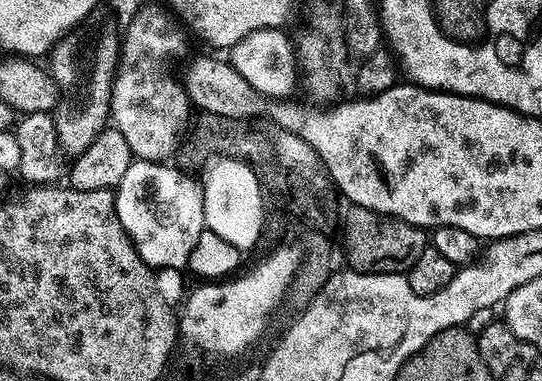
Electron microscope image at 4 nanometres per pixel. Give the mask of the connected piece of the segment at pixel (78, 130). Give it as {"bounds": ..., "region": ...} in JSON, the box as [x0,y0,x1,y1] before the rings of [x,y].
{"bounds":[48,32,119,158],"region":[[[109,32],[94,40],[80,40],[77,34],[71,34],[53,47],[48,60],[48,71],[52,72],[62,93],[73,95],[73,101],[69,105],[66,103],[55,119],[62,151],[75,158],[95,142],[100,132],[105,131],[110,119],[109,99],[113,96],[113,78],[119,70],[119,40]]]}

